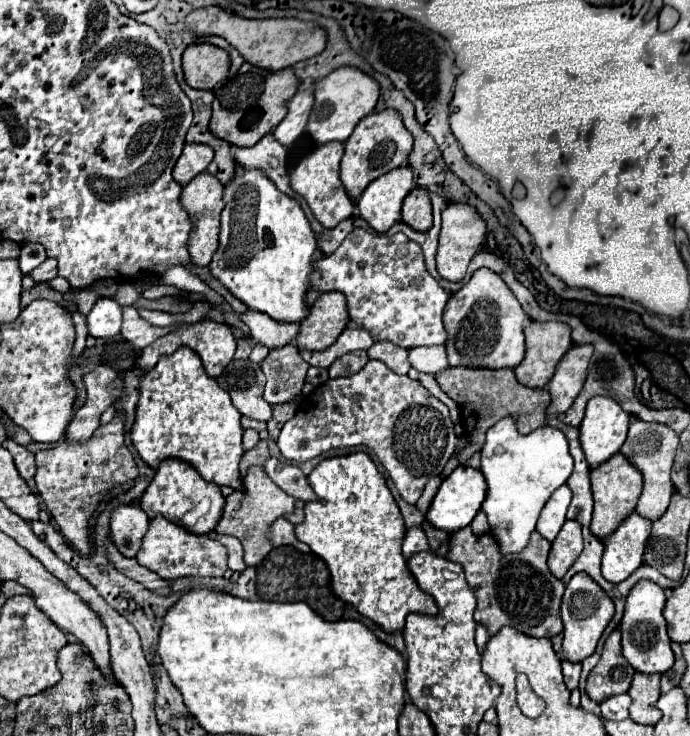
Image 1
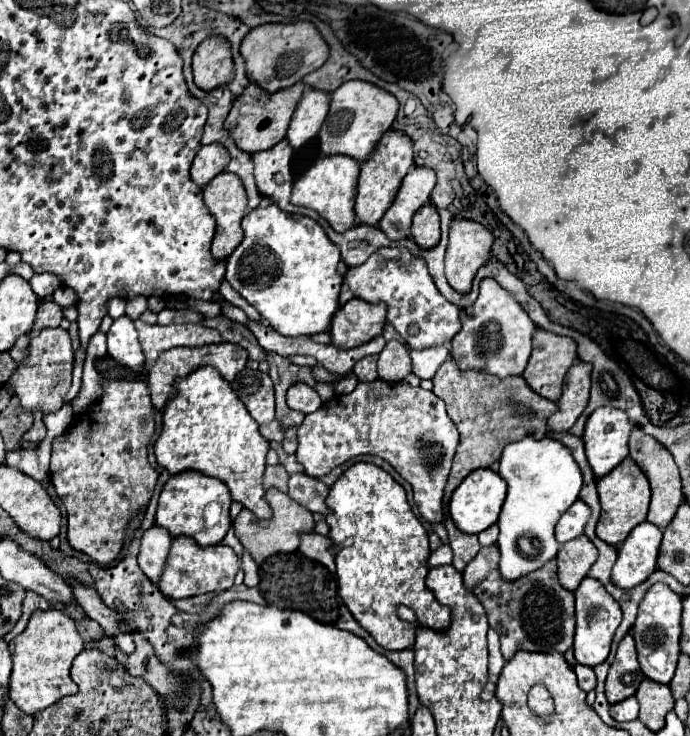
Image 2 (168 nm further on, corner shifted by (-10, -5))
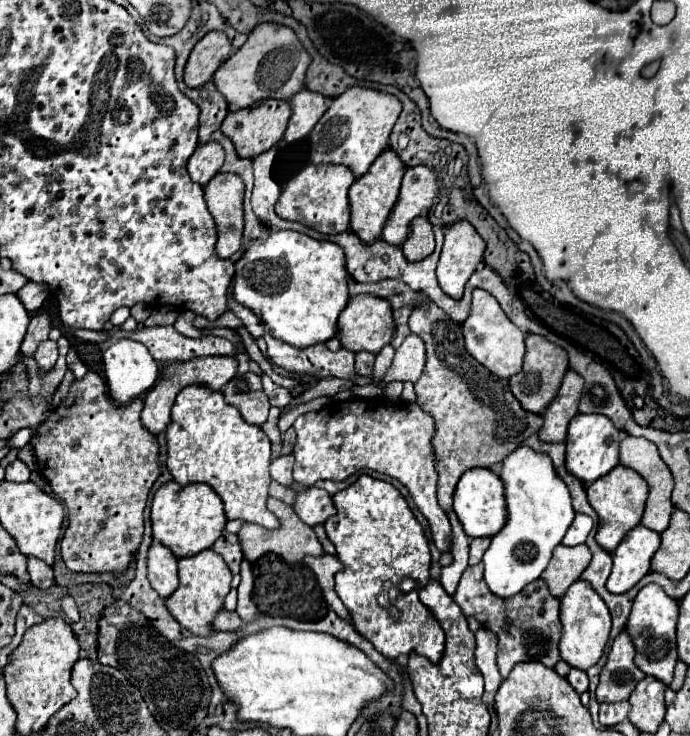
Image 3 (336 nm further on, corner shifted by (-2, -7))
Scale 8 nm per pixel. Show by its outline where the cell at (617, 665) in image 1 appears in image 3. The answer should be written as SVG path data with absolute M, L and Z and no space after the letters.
M622 631L608 653L608 661L602 667L600 683L596 689L598 703L624 701L634 691L636 683L646 675L634 663L634 645L626 631Z

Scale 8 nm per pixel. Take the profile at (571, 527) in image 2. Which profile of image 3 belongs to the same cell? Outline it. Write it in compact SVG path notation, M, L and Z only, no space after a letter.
M576 513L576 519L574 519L574 523L570 525L570 529L568 529L566 537L562 539L562 545L568 545L568 547L582 545L582 543L586 541L588 533L592 531L592 527L594 527L592 517L582 515L582 513Z

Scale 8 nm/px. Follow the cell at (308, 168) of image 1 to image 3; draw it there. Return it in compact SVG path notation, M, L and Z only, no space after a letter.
M306 165L296 177L292 177L276 203L276 215L280 219L298 221L324 235L342 233L350 223L348 189L354 183L354 175L346 165Z

